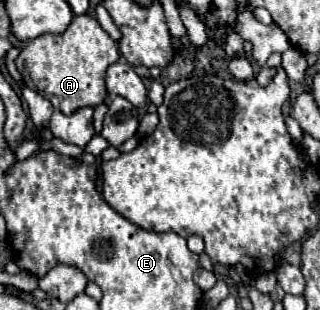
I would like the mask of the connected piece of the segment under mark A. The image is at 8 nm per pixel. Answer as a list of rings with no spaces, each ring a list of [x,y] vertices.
[[[74,16],[64,34],[42,34],[26,42],[16,58],[16,66],[28,88],[52,102],[64,114],[82,106],[98,106],[106,98],[106,68],[118,62],[118,44],[102,30],[94,16]]]

